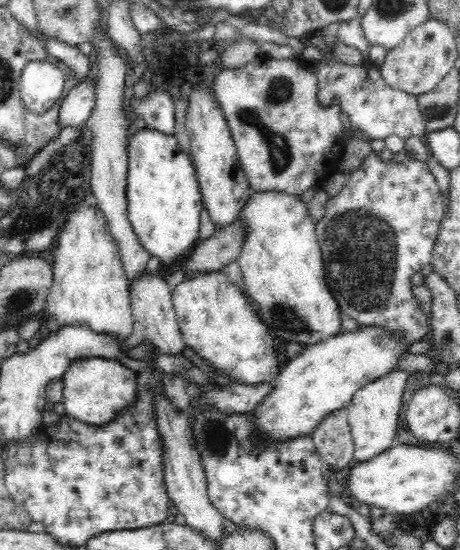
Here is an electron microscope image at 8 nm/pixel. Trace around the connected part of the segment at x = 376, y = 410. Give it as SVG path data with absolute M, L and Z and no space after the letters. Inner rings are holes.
M395 370L358 389L351 397L347 410L350 432L354 439L354 462L369 461L396 441L399 407L402 404L405 381L409 373Z

